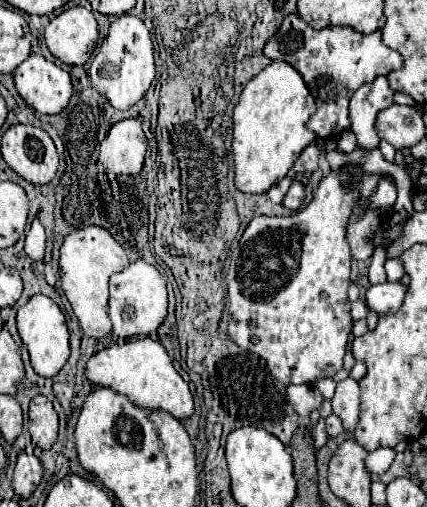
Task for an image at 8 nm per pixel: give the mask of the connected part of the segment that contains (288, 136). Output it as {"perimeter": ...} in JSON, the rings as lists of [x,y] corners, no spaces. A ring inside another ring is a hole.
{"perimeter":[[[273,61],[245,85],[233,111],[235,185],[239,191],[265,193],[289,173],[299,153],[317,137],[305,125],[315,109],[303,77],[285,61]]]}

